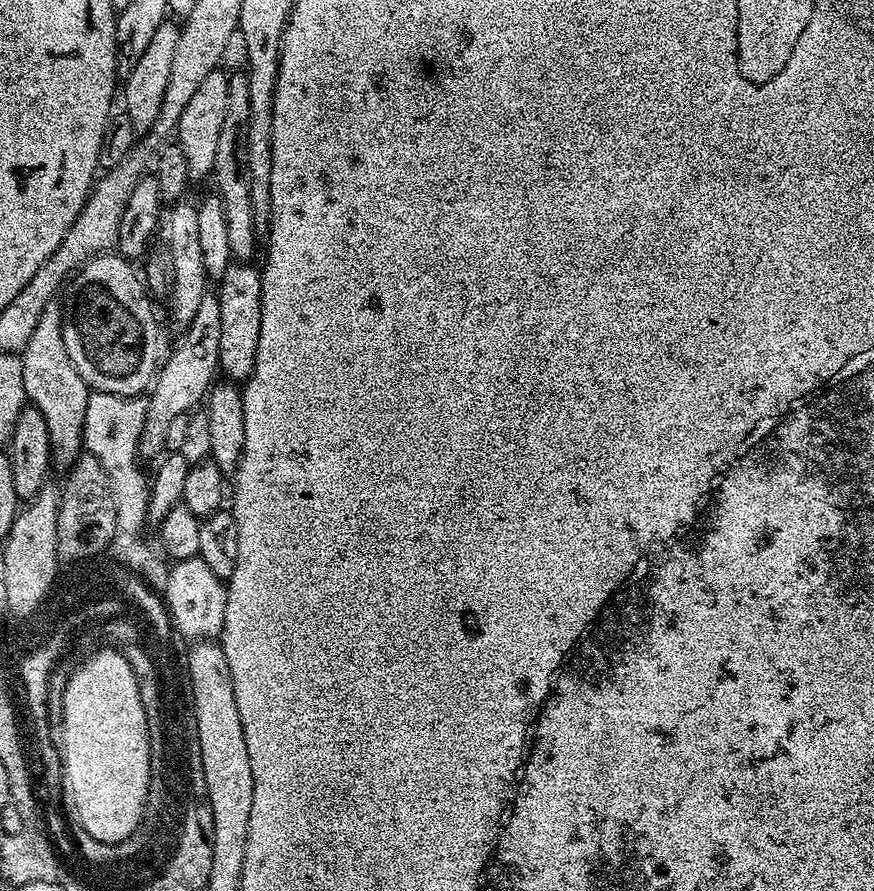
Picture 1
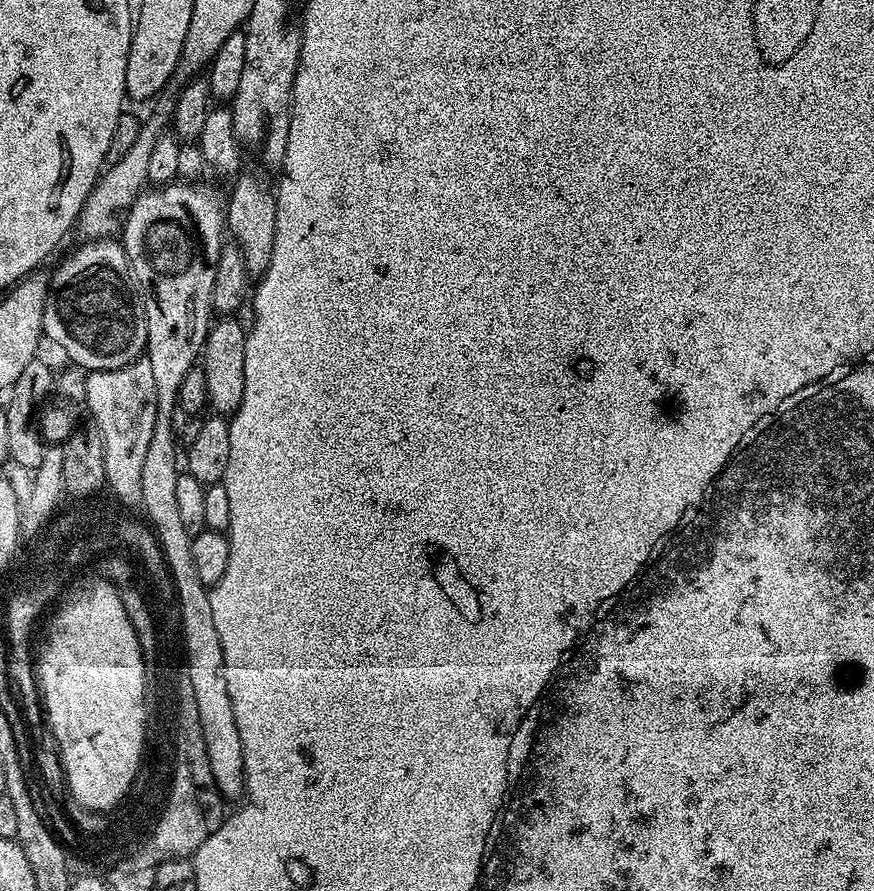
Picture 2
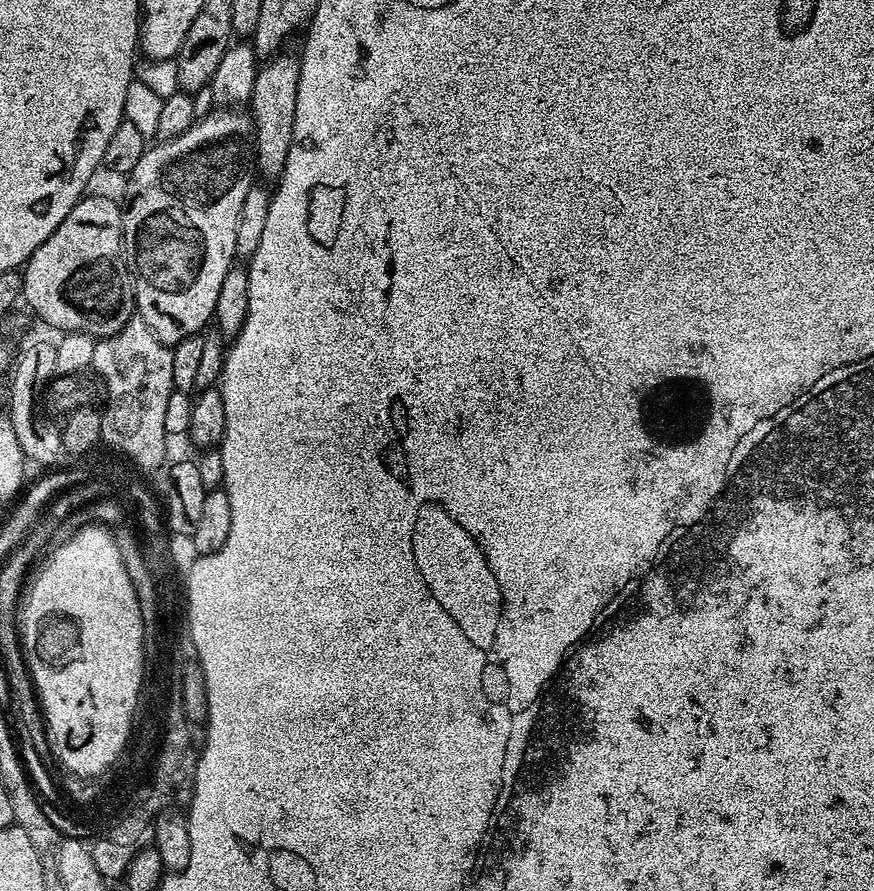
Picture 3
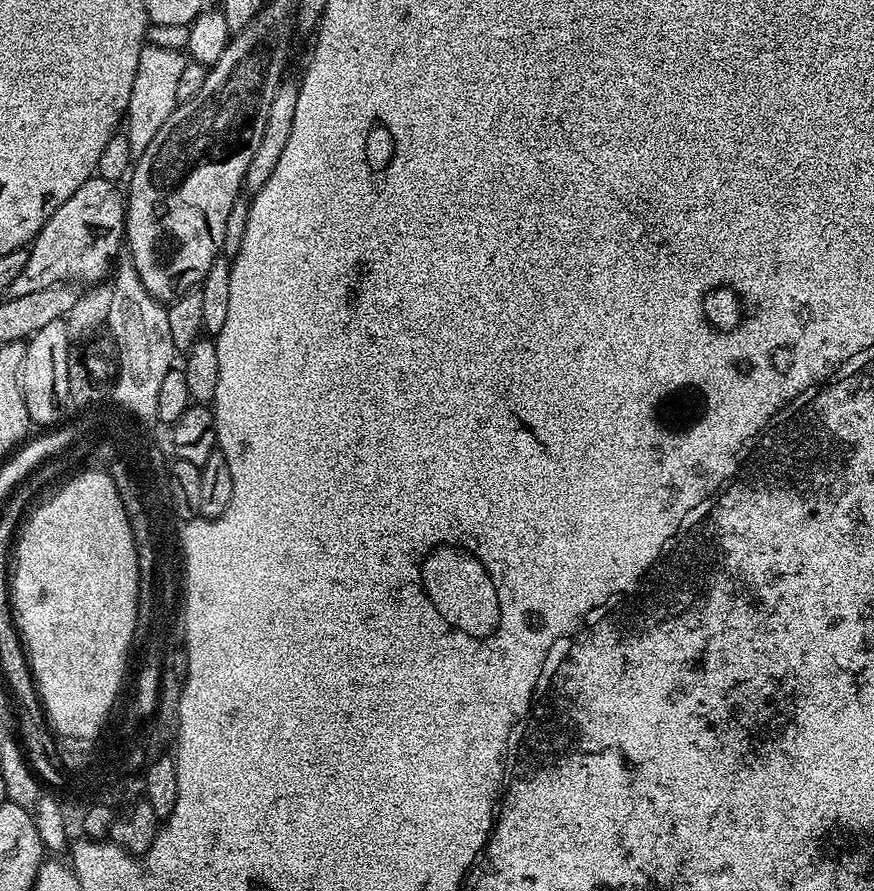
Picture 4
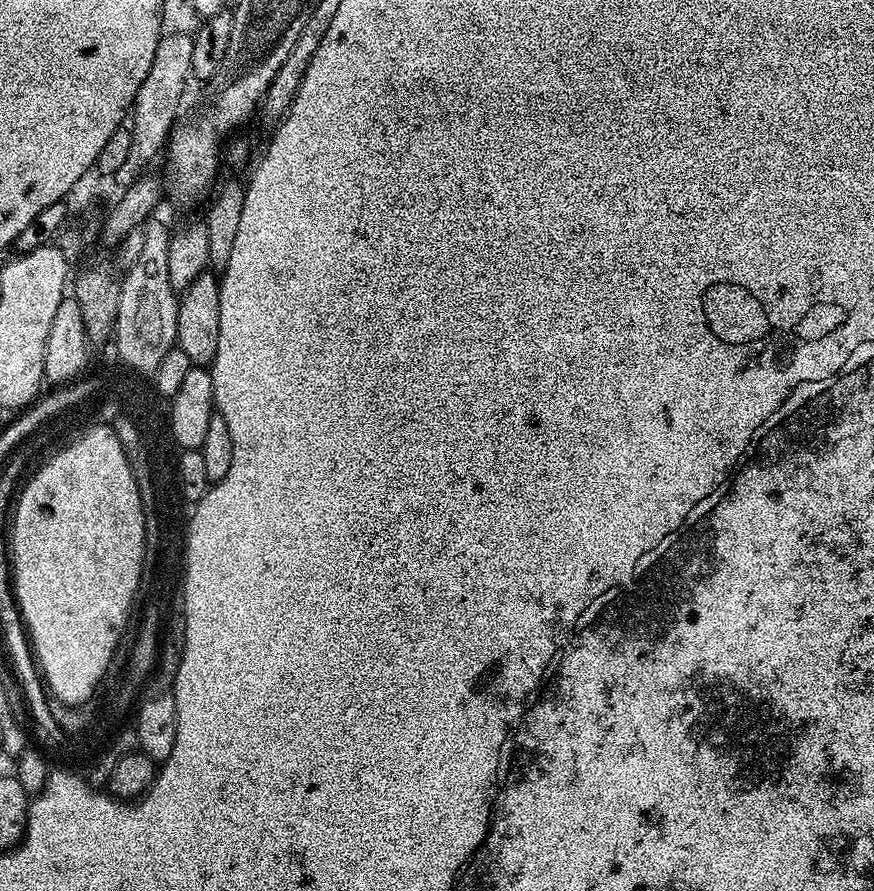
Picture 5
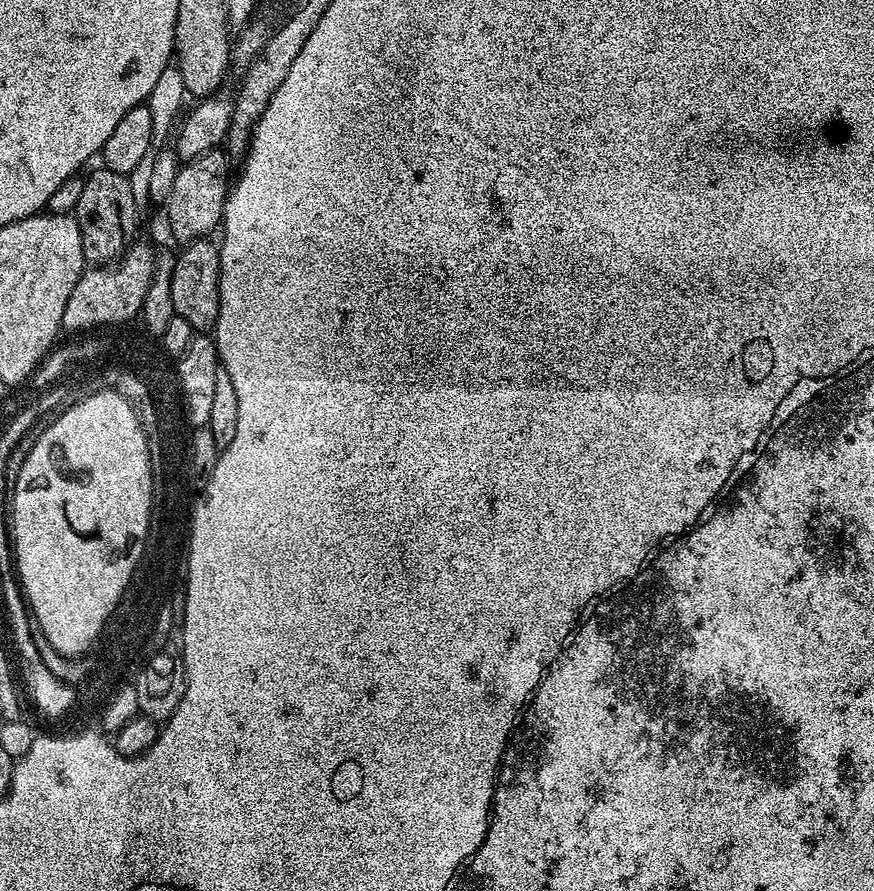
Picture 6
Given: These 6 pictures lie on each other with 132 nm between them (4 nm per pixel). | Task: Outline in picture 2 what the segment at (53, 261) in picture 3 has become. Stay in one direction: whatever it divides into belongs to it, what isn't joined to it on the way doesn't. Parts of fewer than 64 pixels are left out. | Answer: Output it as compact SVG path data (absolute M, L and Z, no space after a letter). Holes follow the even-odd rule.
M105 238L103 240L88 240L80 242L76 248L76 252L72 252L68 256L68 260L64 260L60 264L60 269L55 273L51 273L48 281L48 297L44 300L44 336L52 339L66 355L69 356L71 363L77 368L82 368L86 373L96 371L112 371L119 368L125 368L128 364L134 363L145 355L148 347L148 331L146 330L146 318L144 317L144 305L140 303L140 297L136 290L136 285L132 278L132 271L128 268L128 256L124 252L124 245L119 239Z

